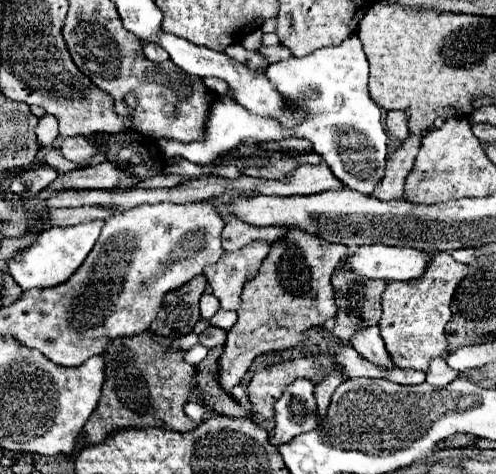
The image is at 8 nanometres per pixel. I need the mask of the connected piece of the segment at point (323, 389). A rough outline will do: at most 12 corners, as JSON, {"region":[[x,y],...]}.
{"region":[[331,373],[315,385],[317,415],[327,413],[329,399],[343,381],[341,373]]}

